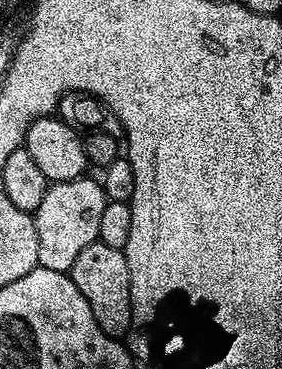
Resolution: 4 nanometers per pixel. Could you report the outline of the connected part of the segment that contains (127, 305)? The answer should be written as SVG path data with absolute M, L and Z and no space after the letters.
M94 243L86 246L82 254L74 262L70 273L74 286L82 290L82 298L90 302L90 310L94 310L94 322L107 336L127 337L132 328L132 303L130 302L130 266L126 266L126 258L121 249Z

